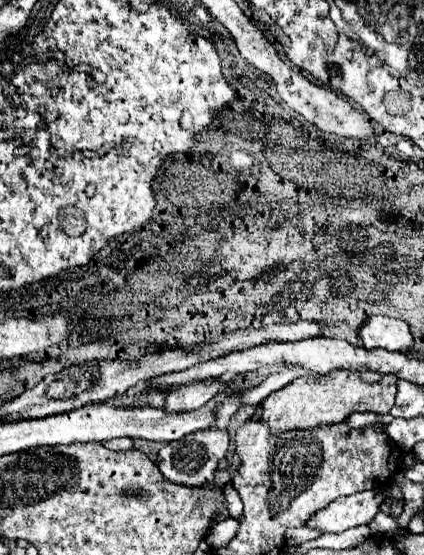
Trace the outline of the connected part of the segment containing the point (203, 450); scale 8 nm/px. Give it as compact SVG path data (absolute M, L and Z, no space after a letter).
M219 428L199 430L199 432L183 436L181 440L165 444L157 454L157 468L167 480L171 480L175 484L205 486L205 484L209 484L213 480L217 464L227 454L227 448L229 448L227 430L219 430Z

